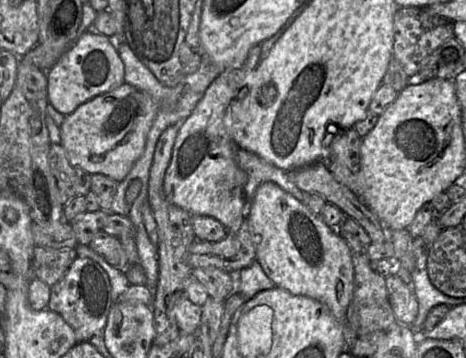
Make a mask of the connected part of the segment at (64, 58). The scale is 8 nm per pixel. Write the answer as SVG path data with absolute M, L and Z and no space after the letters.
M85 30L47 71L48 102L64 116L79 105L119 87L124 82L124 64L112 40L95 30Z

